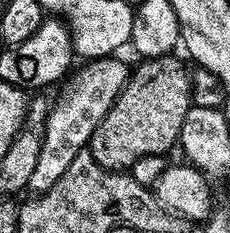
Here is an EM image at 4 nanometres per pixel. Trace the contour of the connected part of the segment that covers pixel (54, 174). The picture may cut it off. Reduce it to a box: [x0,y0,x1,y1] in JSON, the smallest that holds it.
[27,55,131,195]

